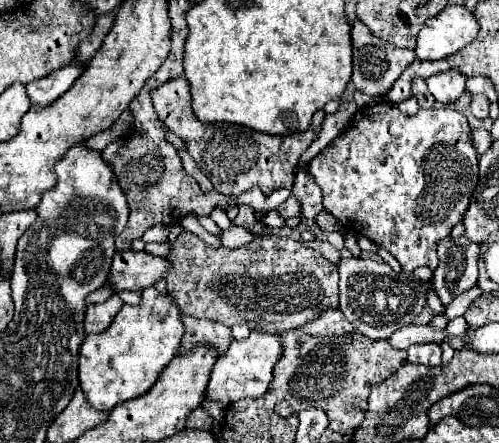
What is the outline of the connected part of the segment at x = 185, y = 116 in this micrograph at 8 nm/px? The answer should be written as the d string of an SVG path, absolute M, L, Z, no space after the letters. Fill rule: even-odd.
M184 76L172 78L166 84L158 86L152 94L152 104L160 120L166 124L166 128L186 142L190 156L196 160L198 168L212 180L214 188L226 196L238 196L250 190L252 186L258 186L266 196L276 188L290 190L294 186L296 166L306 148L320 134L324 122L324 110L318 110L312 118L310 130L290 136L270 136L240 124L226 124L226 122L206 124L192 114L190 86Z

